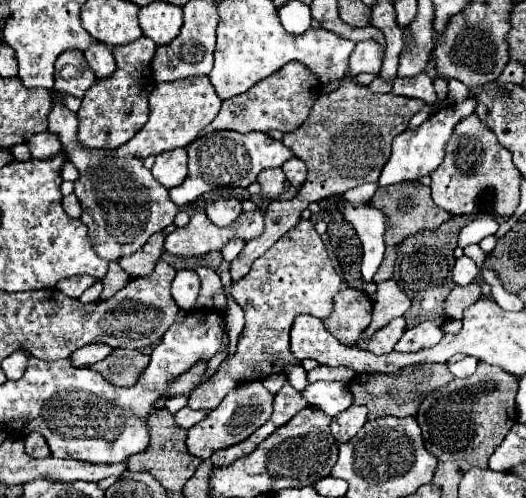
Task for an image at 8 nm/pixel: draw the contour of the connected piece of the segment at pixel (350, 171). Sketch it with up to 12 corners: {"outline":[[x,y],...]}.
{"outline":[[357,79],[321,95],[283,143],[305,161],[293,199],[231,261],[239,281],[309,203],[375,183],[425,103]]}

